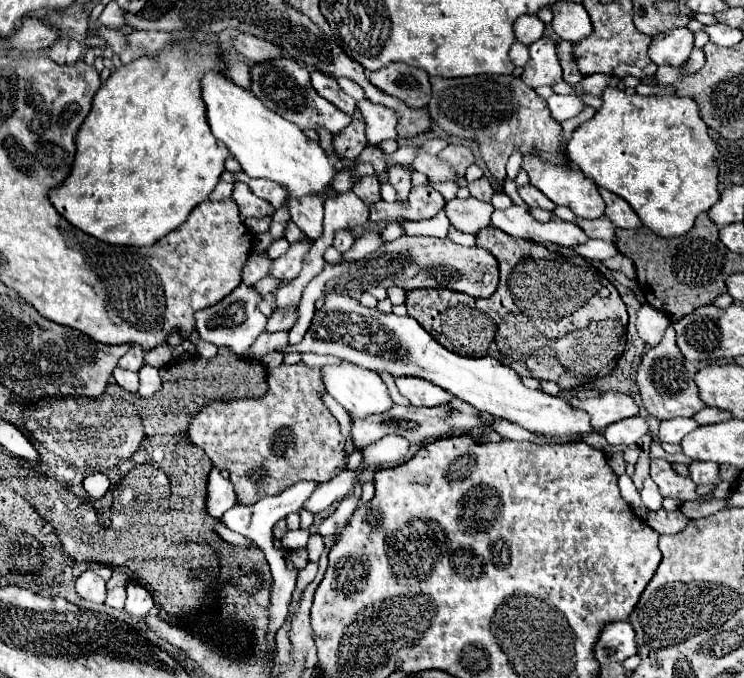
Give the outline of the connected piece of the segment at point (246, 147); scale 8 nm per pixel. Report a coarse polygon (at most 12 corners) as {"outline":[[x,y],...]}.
{"outline":[[207,73],[211,133],[243,171],[289,191],[253,253],[283,237],[289,199],[337,197],[335,163],[251,91]]}

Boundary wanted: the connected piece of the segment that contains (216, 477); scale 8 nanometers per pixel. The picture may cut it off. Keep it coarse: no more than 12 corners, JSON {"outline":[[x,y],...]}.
{"outline":[[219,469],[209,473],[209,511],[221,517],[237,505],[235,487]]}

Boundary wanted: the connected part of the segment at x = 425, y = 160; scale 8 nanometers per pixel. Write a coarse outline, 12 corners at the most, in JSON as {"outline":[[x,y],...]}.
{"outline":[[415,155],[411,167],[425,173],[431,183],[455,179],[461,187],[465,179],[451,171],[439,157]]}

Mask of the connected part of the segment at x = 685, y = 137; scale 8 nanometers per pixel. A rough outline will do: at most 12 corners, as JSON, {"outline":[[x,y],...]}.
{"outline":[[607,87],[567,155],[661,237],[719,199],[689,97]]}

